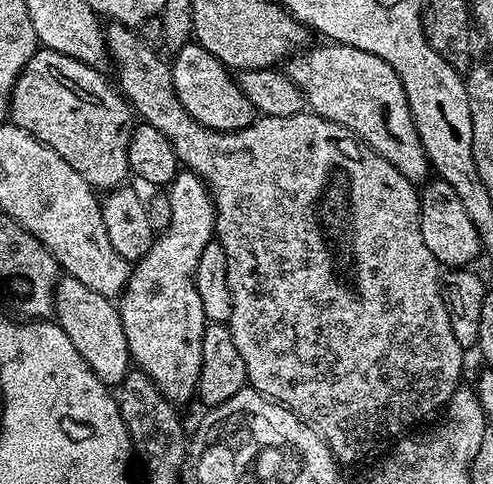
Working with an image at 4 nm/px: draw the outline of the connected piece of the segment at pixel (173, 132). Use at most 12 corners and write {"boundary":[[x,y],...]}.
{"boundary":[[118,90],[216,206],[247,386],[341,464],[461,386],[420,191],[320,115]]}

